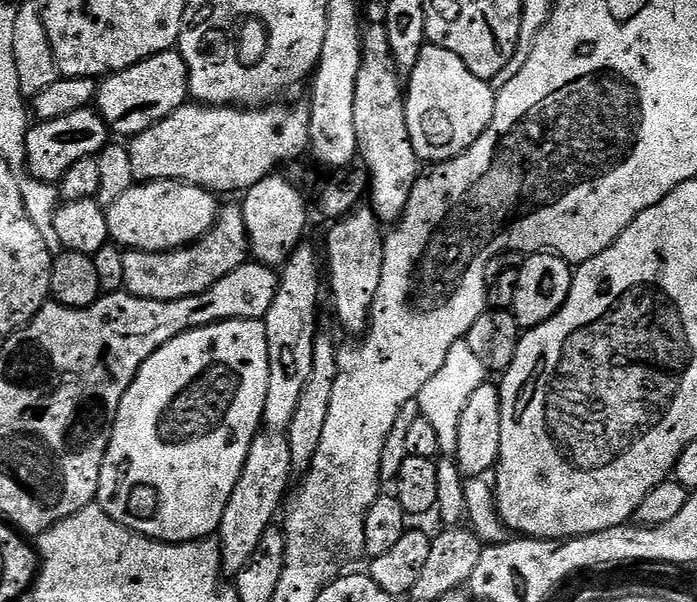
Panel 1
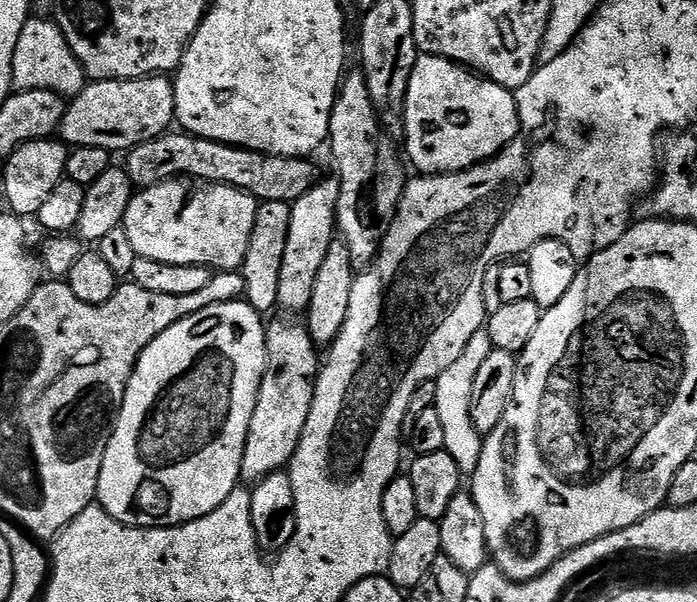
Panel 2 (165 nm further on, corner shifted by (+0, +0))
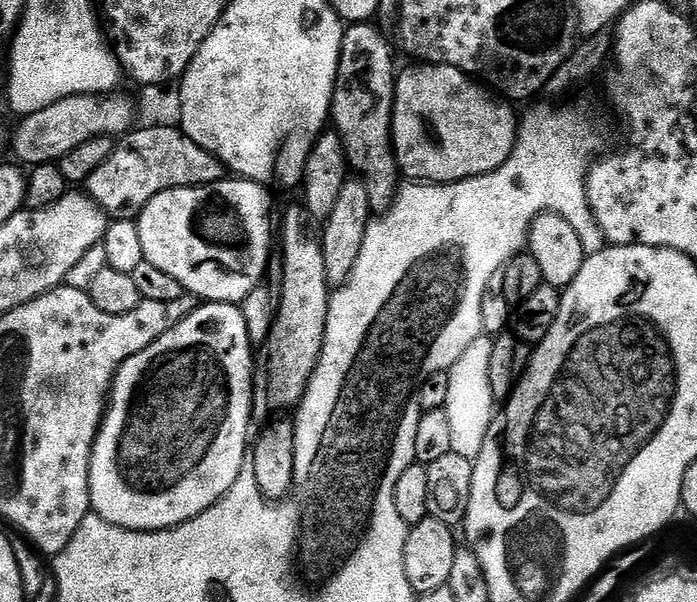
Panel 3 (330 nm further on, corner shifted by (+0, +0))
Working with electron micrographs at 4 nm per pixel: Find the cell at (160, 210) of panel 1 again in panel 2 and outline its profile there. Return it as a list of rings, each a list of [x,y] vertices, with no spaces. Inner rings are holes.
[[[180,178],[162,180],[160,183],[137,191],[124,215],[123,227],[130,234],[130,243],[137,256],[150,258],[154,262],[174,266],[202,266],[222,272],[243,269],[246,250],[250,246],[250,234],[254,228],[254,218],[258,201],[255,196],[232,188],[229,184],[205,183],[197,192],[191,192]]]

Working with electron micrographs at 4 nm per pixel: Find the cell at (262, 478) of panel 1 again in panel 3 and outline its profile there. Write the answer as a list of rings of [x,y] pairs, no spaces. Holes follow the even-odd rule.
[[[297,208],[290,209],[284,216],[284,260],[278,285],[276,317],[266,342],[259,345],[254,360],[252,419],[256,422],[271,421],[281,414],[291,413],[299,405],[314,370],[320,364],[324,345],[330,299],[326,268],[322,266],[319,239],[308,236],[305,217]]]

